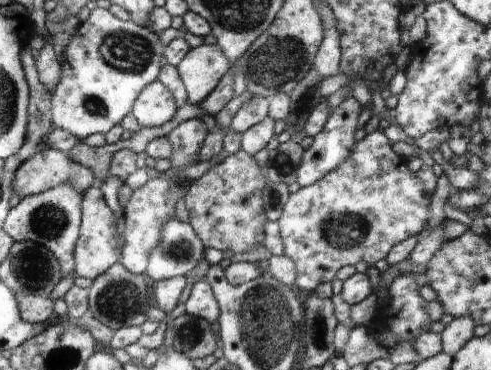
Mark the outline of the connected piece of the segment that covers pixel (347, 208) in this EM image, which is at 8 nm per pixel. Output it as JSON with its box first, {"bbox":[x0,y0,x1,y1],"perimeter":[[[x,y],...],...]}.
{"bbox":[277,125,428,292],"perimeter":[[[386,125],[379,126],[364,139],[355,144],[355,152],[348,157],[342,168],[328,173],[316,184],[302,187],[289,195],[282,216],[277,220],[280,237],[283,239],[283,255],[296,263],[294,287],[301,292],[315,292],[325,282],[333,282],[341,268],[355,266],[364,261],[368,266],[386,259],[390,249],[408,239],[419,235],[426,226],[428,218],[428,197],[422,181],[406,167],[406,159],[398,157],[390,141],[386,139]]]}

